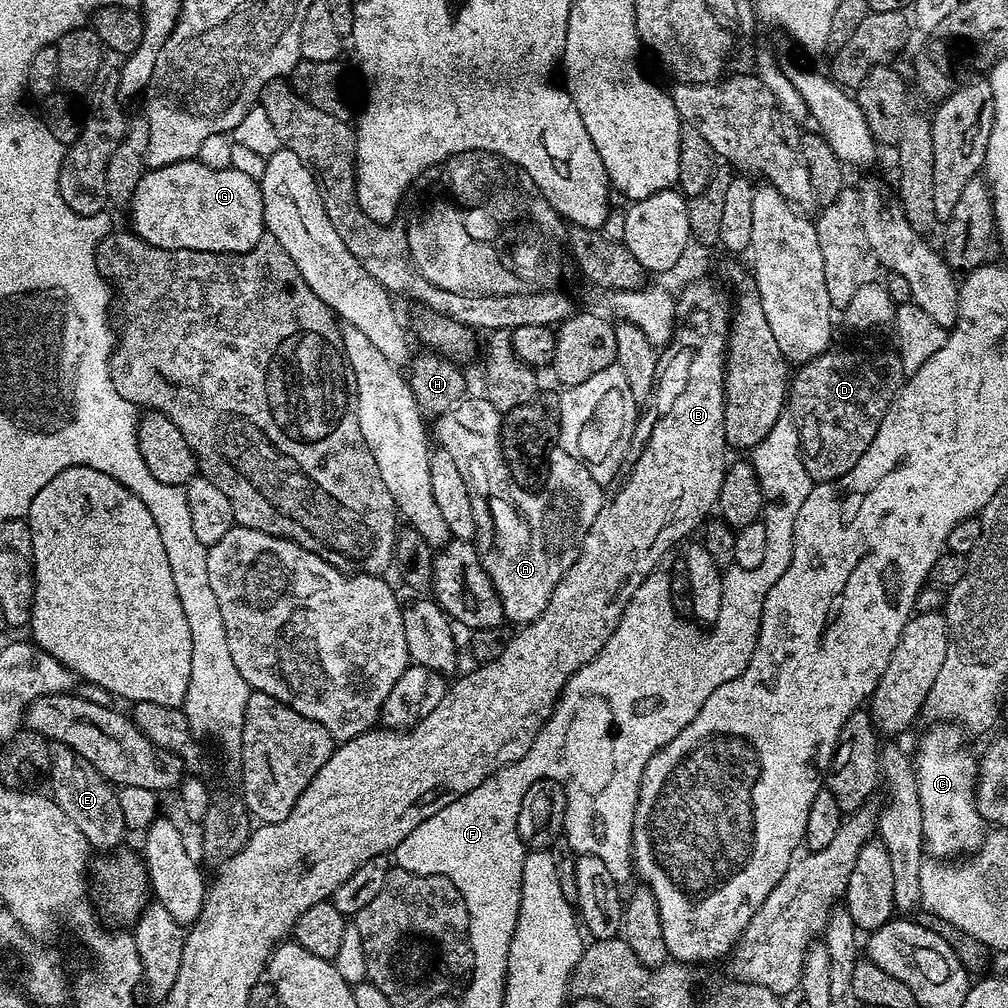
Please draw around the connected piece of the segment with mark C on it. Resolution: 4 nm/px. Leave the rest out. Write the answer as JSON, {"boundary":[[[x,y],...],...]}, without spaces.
{"boundary":[[[944,722],[940,728],[932,728],[921,740],[920,749],[914,752],[918,798],[922,802],[922,834],[924,847],[932,852],[960,852],[963,848],[979,848],[986,835],[986,822],[980,816],[976,805],[976,781],[978,779],[978,760],[968,748],[964,748],[965,737],[959,727]]]}

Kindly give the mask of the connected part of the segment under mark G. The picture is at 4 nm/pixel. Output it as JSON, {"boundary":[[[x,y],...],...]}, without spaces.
{"boundary":[[[199,159],[145,171],[130,210],[131,231],[162,250],[249,252],[266,235],[259,179],[231,167],[214,169]]]}

